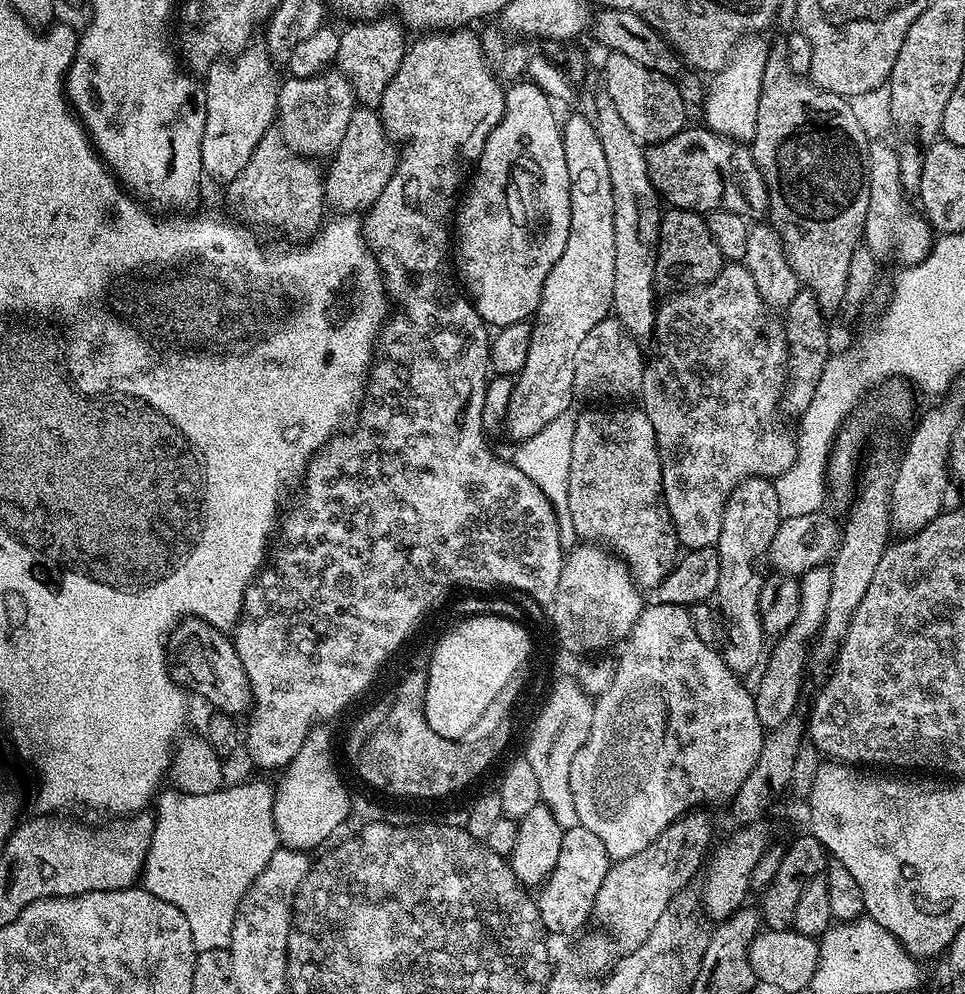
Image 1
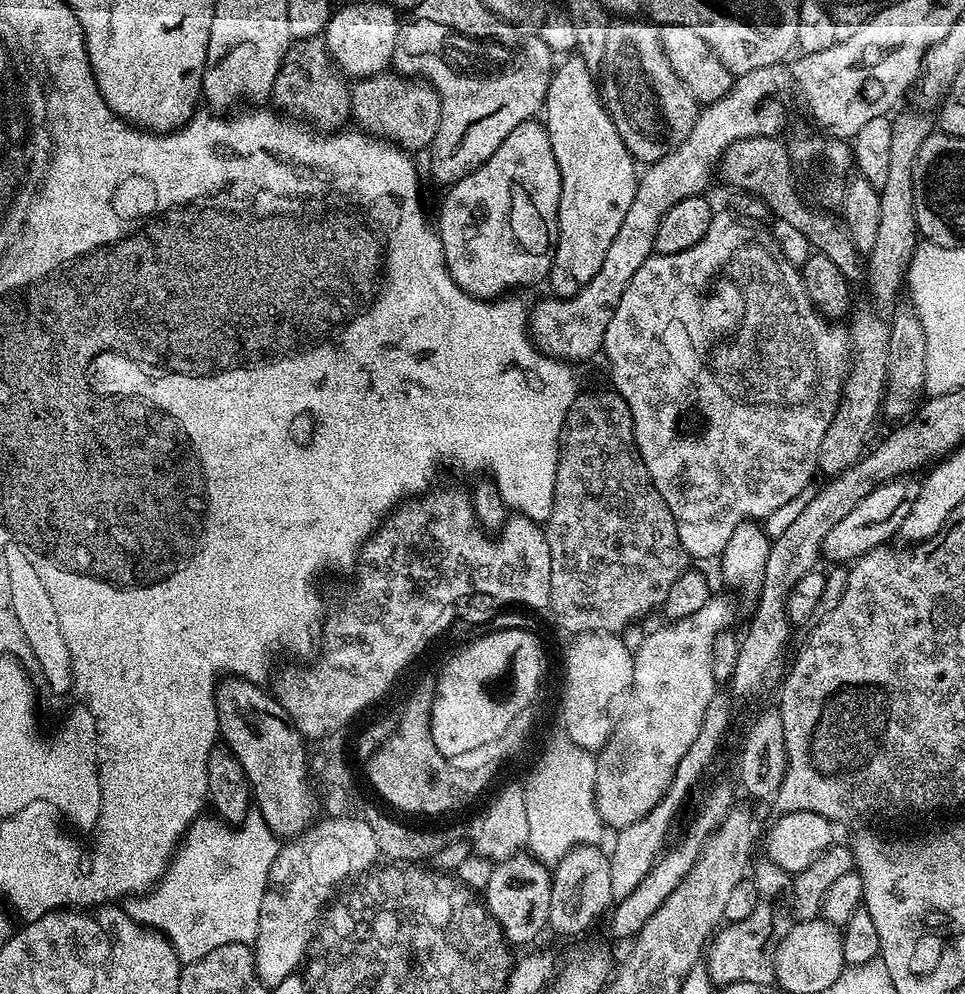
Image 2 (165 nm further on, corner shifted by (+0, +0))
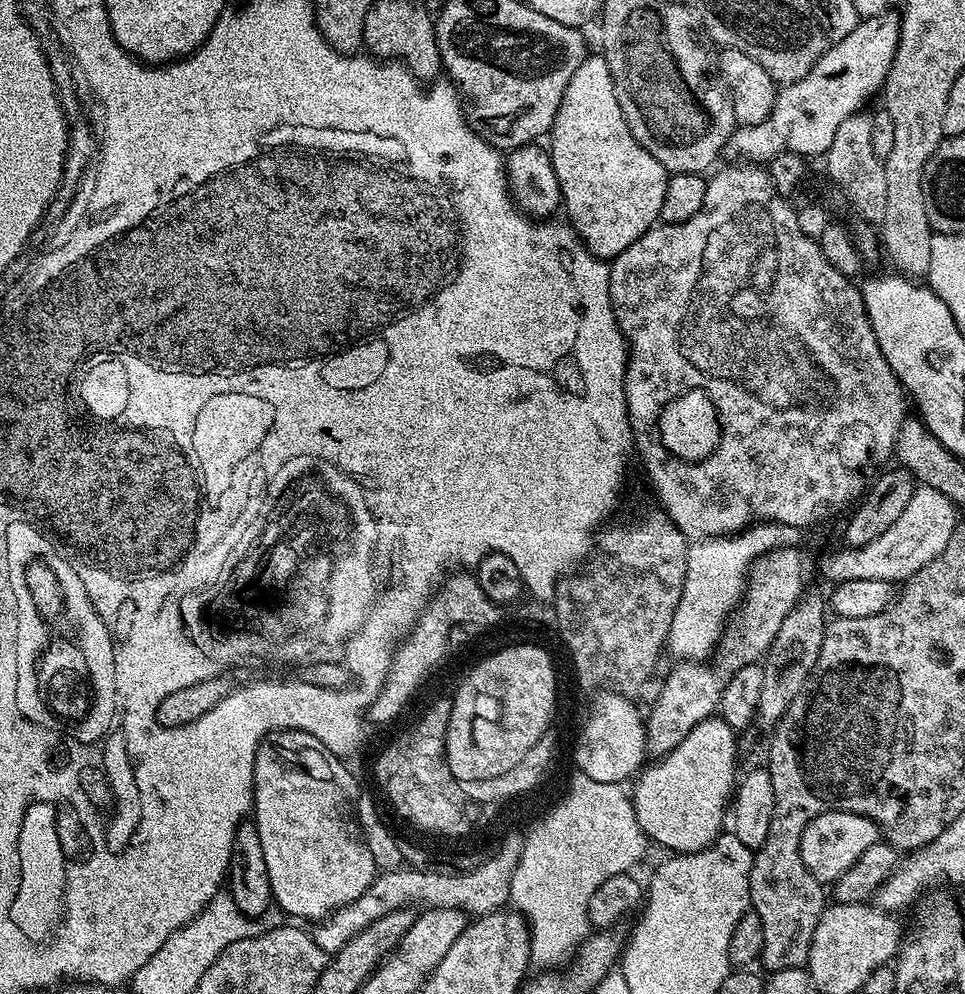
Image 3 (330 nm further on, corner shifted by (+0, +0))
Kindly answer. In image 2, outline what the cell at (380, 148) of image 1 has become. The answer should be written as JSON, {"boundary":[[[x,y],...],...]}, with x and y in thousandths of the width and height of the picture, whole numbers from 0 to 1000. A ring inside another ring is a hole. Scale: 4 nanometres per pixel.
{"boundary":[[[409,70],[387,76],[374,76],[364,86],[365,117],[372,128],[423,151],[442,150],[452,138],[458,119],[458,103],[454,91],[438,78],[428,78]]]}

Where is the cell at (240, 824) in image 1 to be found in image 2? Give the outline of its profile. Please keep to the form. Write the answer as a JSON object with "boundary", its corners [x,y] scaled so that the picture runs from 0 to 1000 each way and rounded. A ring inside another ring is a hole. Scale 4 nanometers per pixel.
{"boundary":[[[260,819],[248,831],[227,823],[203,825],[179,860],[173,877],[152,899],[127,906],[126,912],[140,930],[165,938],[178,949],[188,971],[194,972],[213,964],[218,956],[235,950],[260,951],[269,939],[272,907],[276,903],[278,884],[292,849],[268,819]]]}

